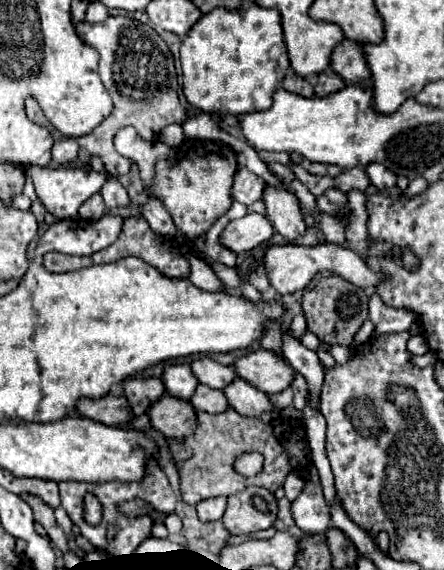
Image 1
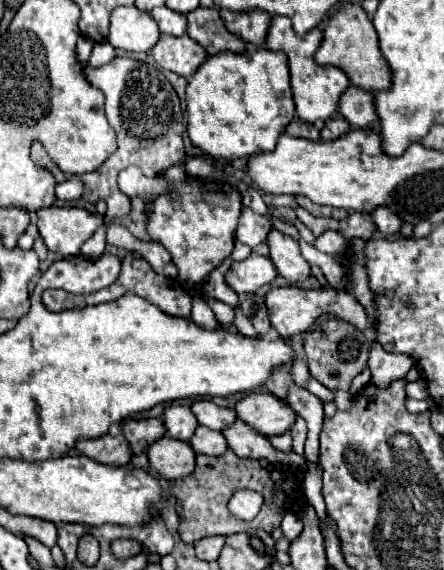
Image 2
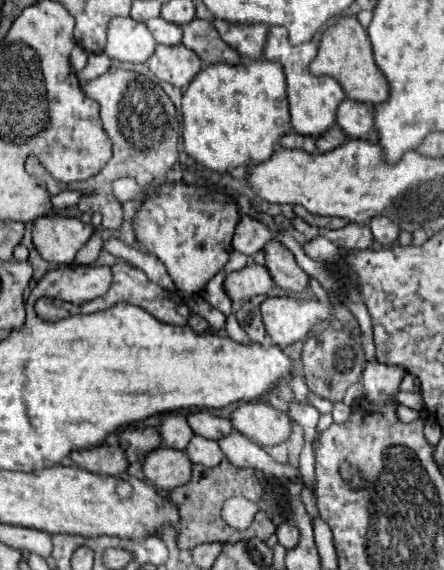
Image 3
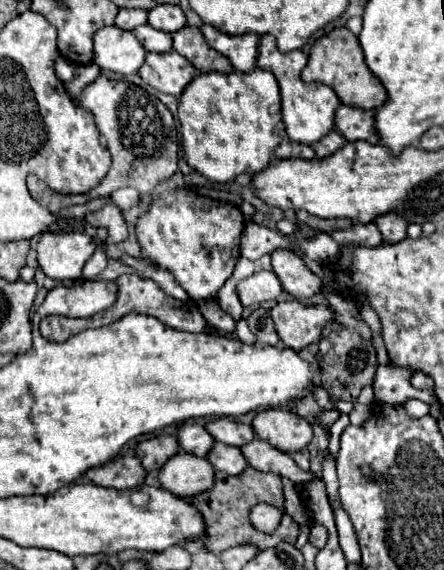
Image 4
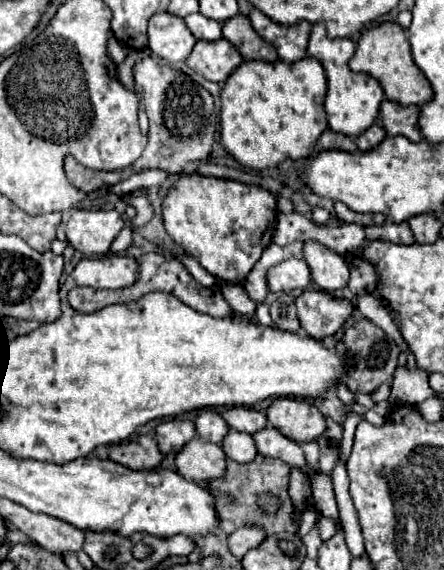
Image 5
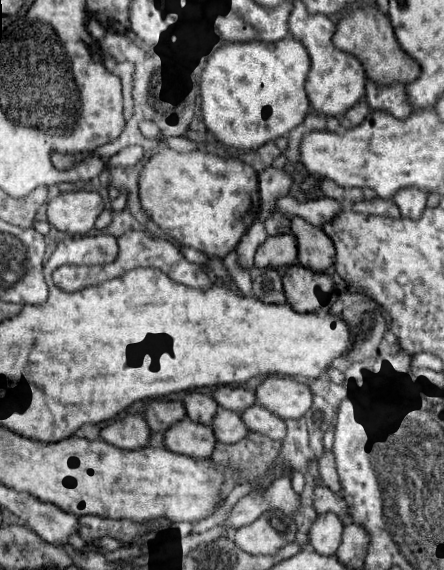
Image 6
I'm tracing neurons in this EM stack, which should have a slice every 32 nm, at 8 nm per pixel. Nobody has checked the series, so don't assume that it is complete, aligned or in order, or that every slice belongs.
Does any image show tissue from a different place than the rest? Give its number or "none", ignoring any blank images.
none

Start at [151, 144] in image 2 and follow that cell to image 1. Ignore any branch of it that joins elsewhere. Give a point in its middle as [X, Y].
[136, 67]

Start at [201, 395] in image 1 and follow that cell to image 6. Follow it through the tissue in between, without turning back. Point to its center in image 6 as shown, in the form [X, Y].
[228, 428]

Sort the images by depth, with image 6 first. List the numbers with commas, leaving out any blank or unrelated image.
6, 5, 4, 3, 2, 1

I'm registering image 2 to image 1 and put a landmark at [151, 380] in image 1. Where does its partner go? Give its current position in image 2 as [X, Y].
[150, 420]

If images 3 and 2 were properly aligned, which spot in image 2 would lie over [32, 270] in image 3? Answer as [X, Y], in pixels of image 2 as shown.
[37, 261]

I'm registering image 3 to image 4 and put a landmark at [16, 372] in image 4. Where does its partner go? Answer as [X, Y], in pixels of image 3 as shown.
[10, 348]

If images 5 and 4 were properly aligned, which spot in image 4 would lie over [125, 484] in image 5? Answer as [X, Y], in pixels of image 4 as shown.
[111, 507]

